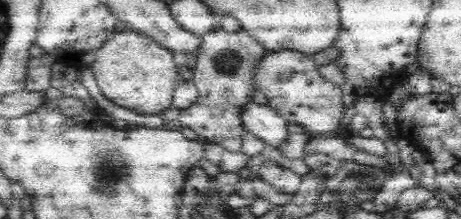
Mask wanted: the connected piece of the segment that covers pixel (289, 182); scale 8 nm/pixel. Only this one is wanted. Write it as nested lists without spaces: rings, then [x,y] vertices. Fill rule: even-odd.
[[[261,156],[252,157],[246,167],[254,172],[252,177],[262,179],[266,184],[272,185],[274,189],[284,194],[296,194],[302,182],[302,176],[298,173],[278,166],[275,162],[261,158]]]

